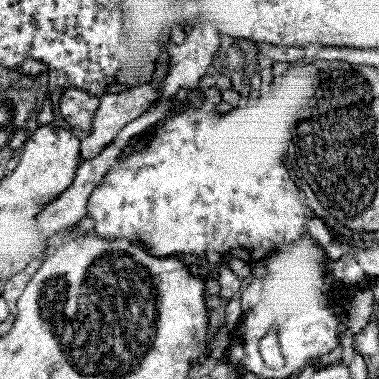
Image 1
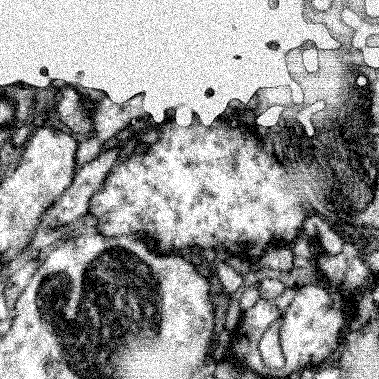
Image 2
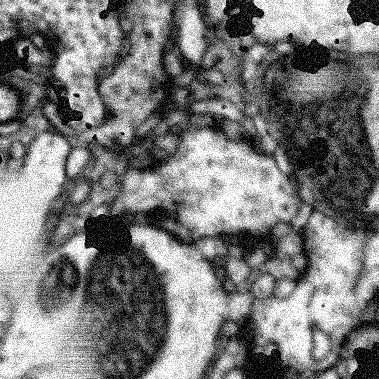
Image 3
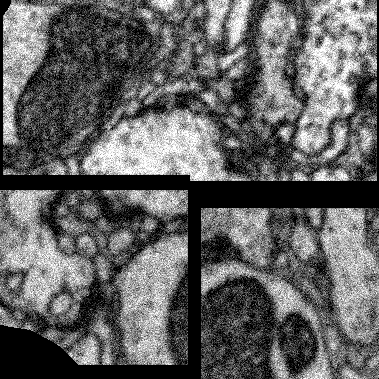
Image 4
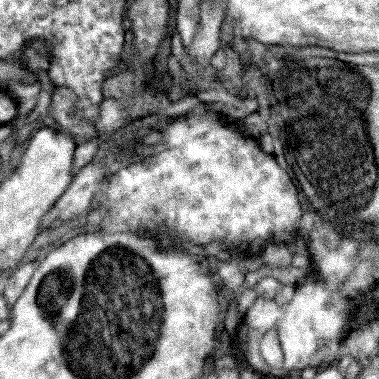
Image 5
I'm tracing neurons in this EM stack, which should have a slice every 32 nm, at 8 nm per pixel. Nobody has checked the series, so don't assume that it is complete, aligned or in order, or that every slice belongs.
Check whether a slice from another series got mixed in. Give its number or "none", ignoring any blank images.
none

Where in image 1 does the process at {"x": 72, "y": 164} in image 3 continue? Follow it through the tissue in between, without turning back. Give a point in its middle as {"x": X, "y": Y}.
{"x": 116, "y": 110}

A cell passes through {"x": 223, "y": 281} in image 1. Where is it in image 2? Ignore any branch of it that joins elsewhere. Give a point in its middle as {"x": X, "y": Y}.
{"x": 232, "y": 282}

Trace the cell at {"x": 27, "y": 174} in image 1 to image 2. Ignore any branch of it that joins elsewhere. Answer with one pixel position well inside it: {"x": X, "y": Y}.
{"x": 48, "y": 167}

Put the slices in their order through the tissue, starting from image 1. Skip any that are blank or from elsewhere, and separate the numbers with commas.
1, 2, 5, 4, 3

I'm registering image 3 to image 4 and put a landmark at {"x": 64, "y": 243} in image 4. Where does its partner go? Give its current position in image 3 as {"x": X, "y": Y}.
{"x": 286, "y": 292}

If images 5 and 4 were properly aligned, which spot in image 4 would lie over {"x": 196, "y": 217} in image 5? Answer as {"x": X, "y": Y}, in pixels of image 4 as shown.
{"x": 173, "y": 199}

